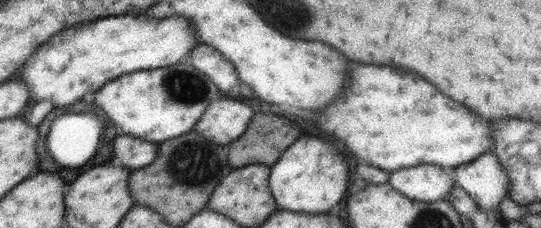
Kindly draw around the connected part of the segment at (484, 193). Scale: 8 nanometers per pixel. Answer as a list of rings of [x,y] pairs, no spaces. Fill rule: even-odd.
[[[491,151],[479,155],[468,163],[457,166],[451,172],[455,177],[455,184],[461,187],[485,211],[497,211],[499,203],[508,195],[511,181],[509,181],[497,155]]]

